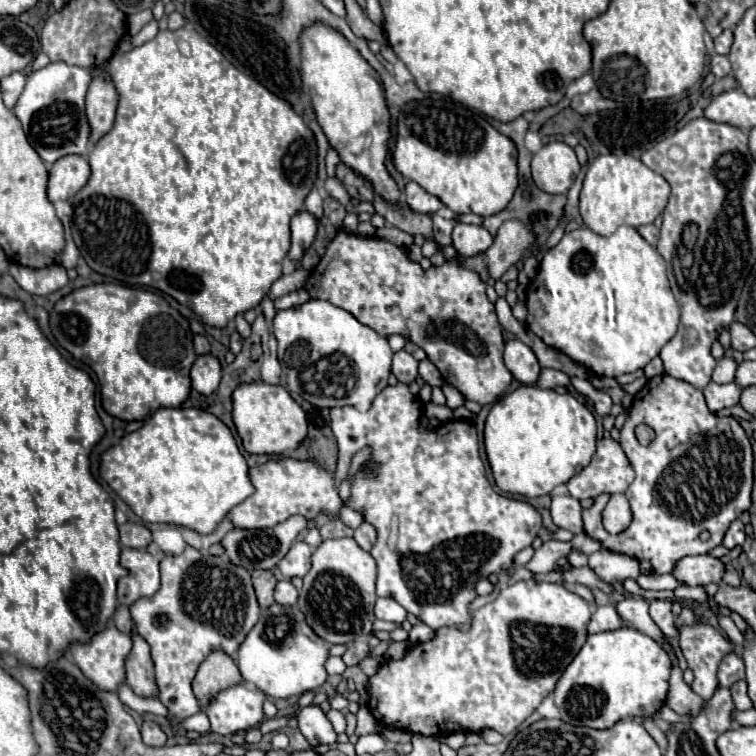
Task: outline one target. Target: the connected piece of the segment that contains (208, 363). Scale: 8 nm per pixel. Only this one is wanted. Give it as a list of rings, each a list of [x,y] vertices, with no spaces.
[[[200,355],[192,365],[190,377],[192,377],[192,387],[196,391],[200,391],[202,395],[212,395],[218,389],[222,377],[220,361],[214,355]]]

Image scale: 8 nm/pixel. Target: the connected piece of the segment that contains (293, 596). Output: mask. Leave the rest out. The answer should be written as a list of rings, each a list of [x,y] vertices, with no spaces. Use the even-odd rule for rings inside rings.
[[[286,579],[286,581],[278,581],[276,591],[274,591],[274,601],[280,605],[296,605],[298,601],[298,591],[294,589],[294,585]]]

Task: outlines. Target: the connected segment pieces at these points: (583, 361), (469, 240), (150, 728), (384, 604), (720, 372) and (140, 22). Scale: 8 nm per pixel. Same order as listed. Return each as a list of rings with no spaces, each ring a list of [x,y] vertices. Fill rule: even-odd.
[[[630,225],[618,227],[610,237],[596,235],[586,227],[566,233],[556,247],[544,253],[540,271],[528,287],[526,307],[526,325],[534,335],[544,337],[544,343],[556,345],[554,349],[562,351],[578,365],[594,369],[600,377],[620,377],[646,367],[674,337],[680,321],[680,309],[670,289],[662,255]]]
[[[456,223],[452,239],[460,259],[472,257],[476,253],[484,253],[492,245],[492,235],[482,225]]]
[[[144,721],[144,725],[140,727],[142,739],[146,745],[154,745],[154,747],[162,747],[166,743],[166,735],[164,731],[154,723],[154,721]]]
[[[388,597],[388,599],[376,601],[374,615],[376,615],[376,619],[384,619],[384,621],[392,621],[396,625],[402,625],[406,619],[406,609]]]
[[[722,357],[718,363],[716,363],[716,369],[712,373],[712,381],[714,383],[730,383],[734,381],[734,375],[736,375],[736,361],[730,359],[730,357]]]
[[[144,9],[142,13],[127,15],[128,30],[130,30],[130,33],[138,33],[151,20],[153,20],[153,14],[148,9]]]

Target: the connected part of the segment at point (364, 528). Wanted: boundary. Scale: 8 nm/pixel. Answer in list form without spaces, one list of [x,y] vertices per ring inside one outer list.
[[[362,523],[356,531],[354,531],[354,539],[360,545],[360,549],[370,551],[374,541],[376,541],[376,529],[370,523]]]

